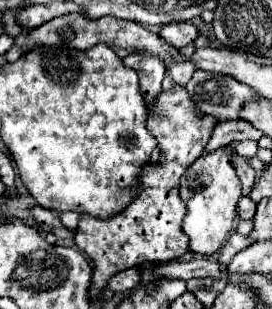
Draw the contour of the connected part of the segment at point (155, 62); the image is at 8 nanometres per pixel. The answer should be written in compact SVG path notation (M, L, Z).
M133 52L127 58L123 58L123 64L137 72L141 92L145 94L145 100L151 102L151 98L155 98L155 94L159 94L161 80L165 76L165 66L159 60L159 56Z

